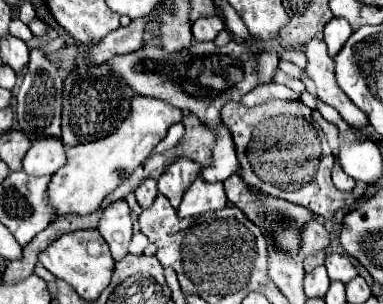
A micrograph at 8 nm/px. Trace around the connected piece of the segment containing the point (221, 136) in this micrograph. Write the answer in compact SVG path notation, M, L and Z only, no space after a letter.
M196 41L188 51L180 53L164 53L160 47L146 45L134 53L116 55L110 61L106 61L106 65L138 95L158 97L178 109L186 109L192 115L196 115L206 129L214 131L214 163L202 171L202 177L206 181L216 181L216 177L228 179L230 175L240 175L240 163L236 159L232 133L228 131L228 127L224 127L224 121L220 119L220 109L226 101L240 99L242 95L252 91L258 85L258 75L256 59L248 59L236 41L230 41L224 47Z

